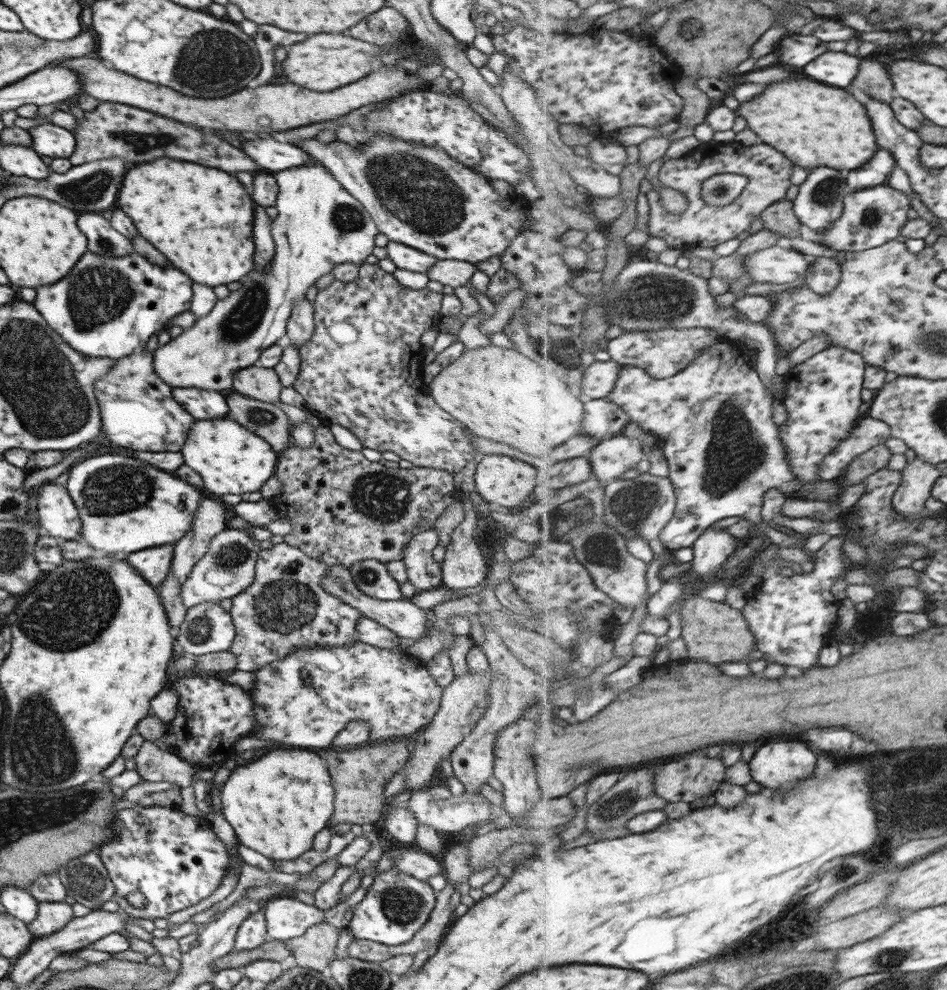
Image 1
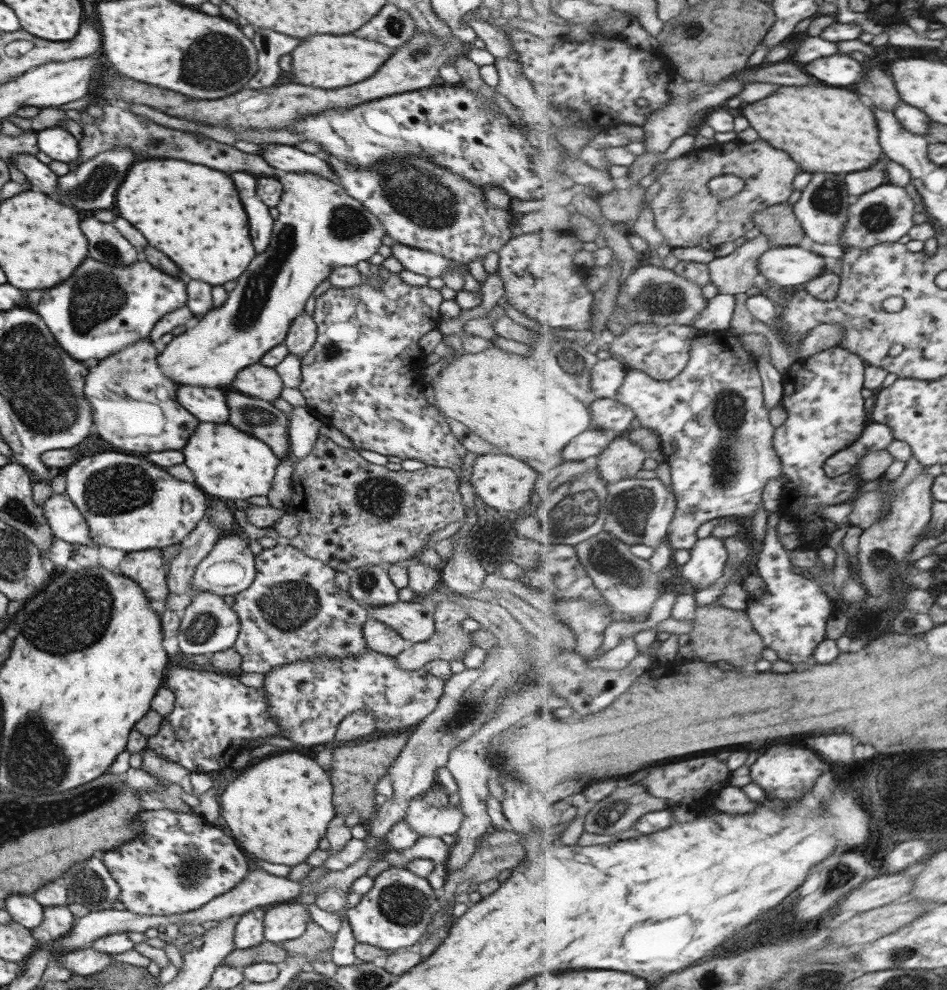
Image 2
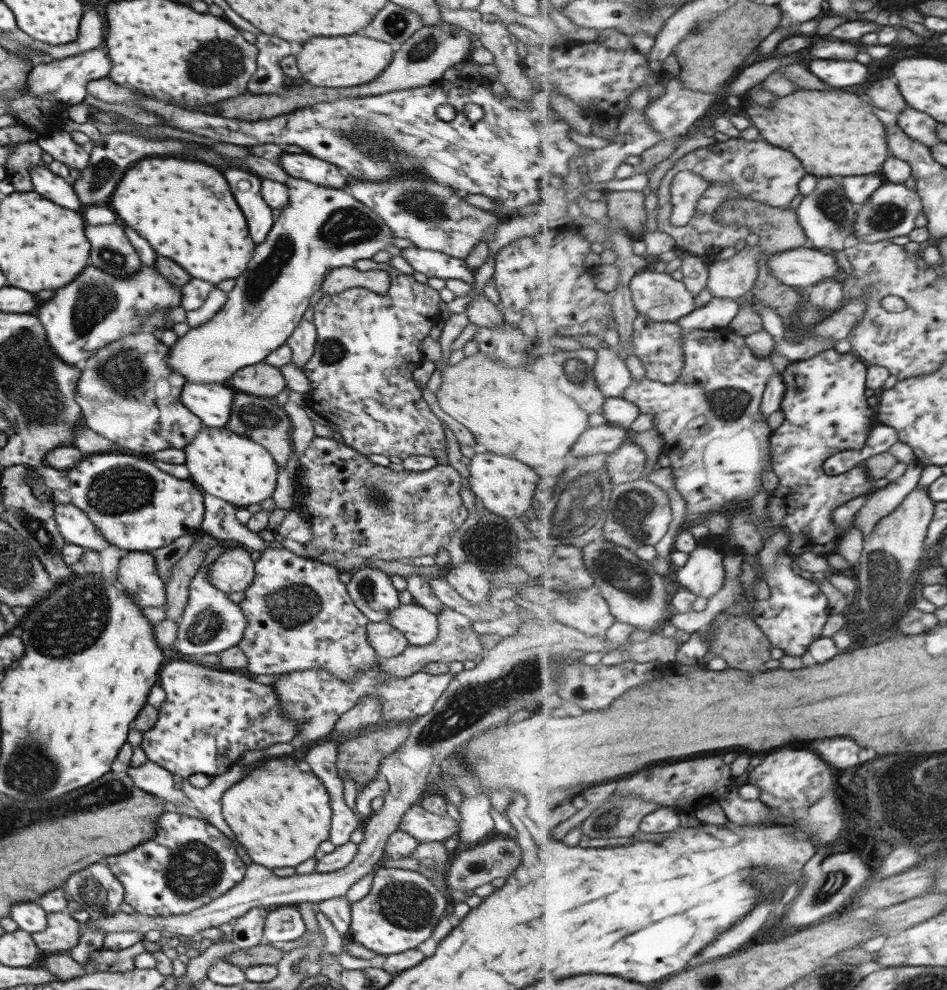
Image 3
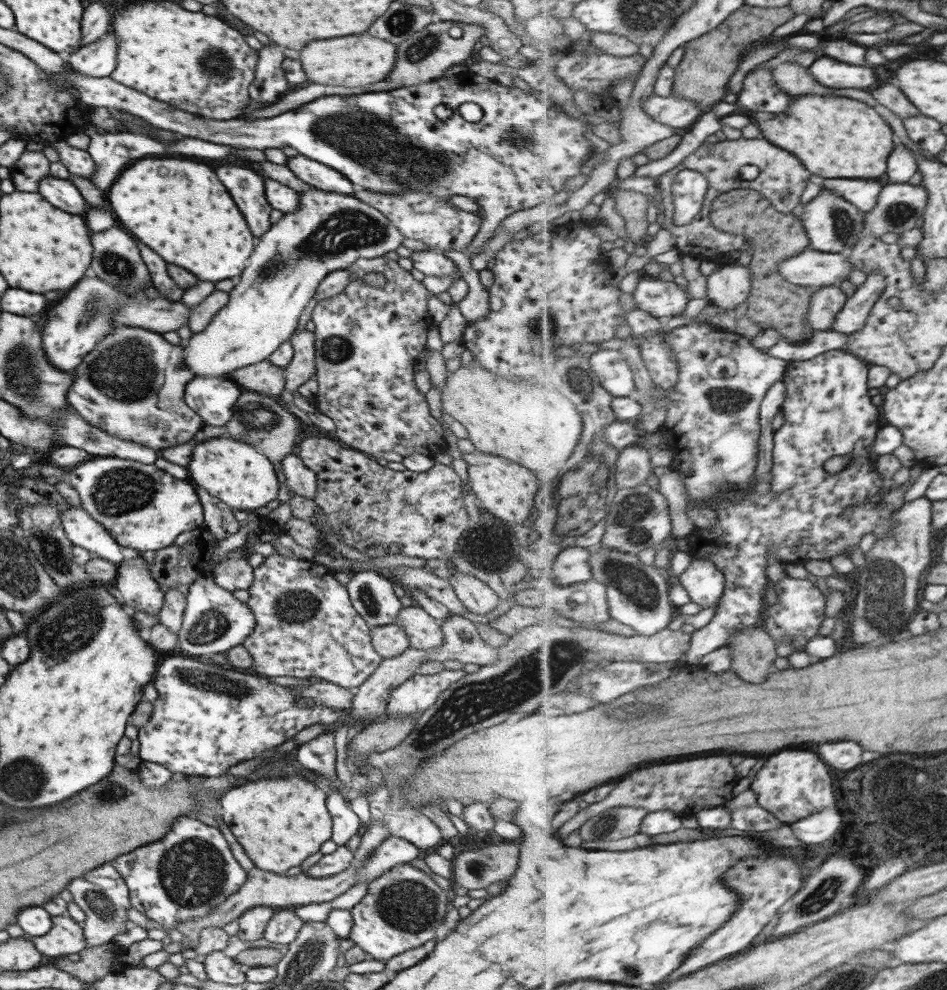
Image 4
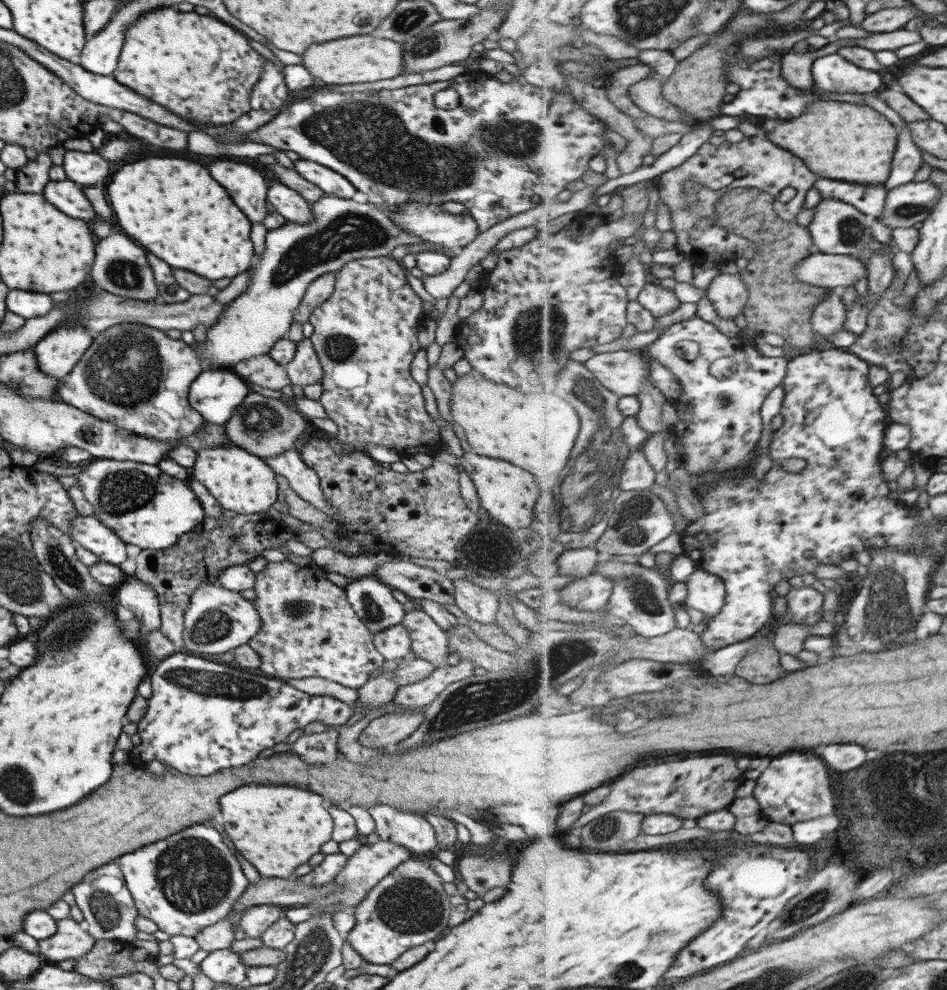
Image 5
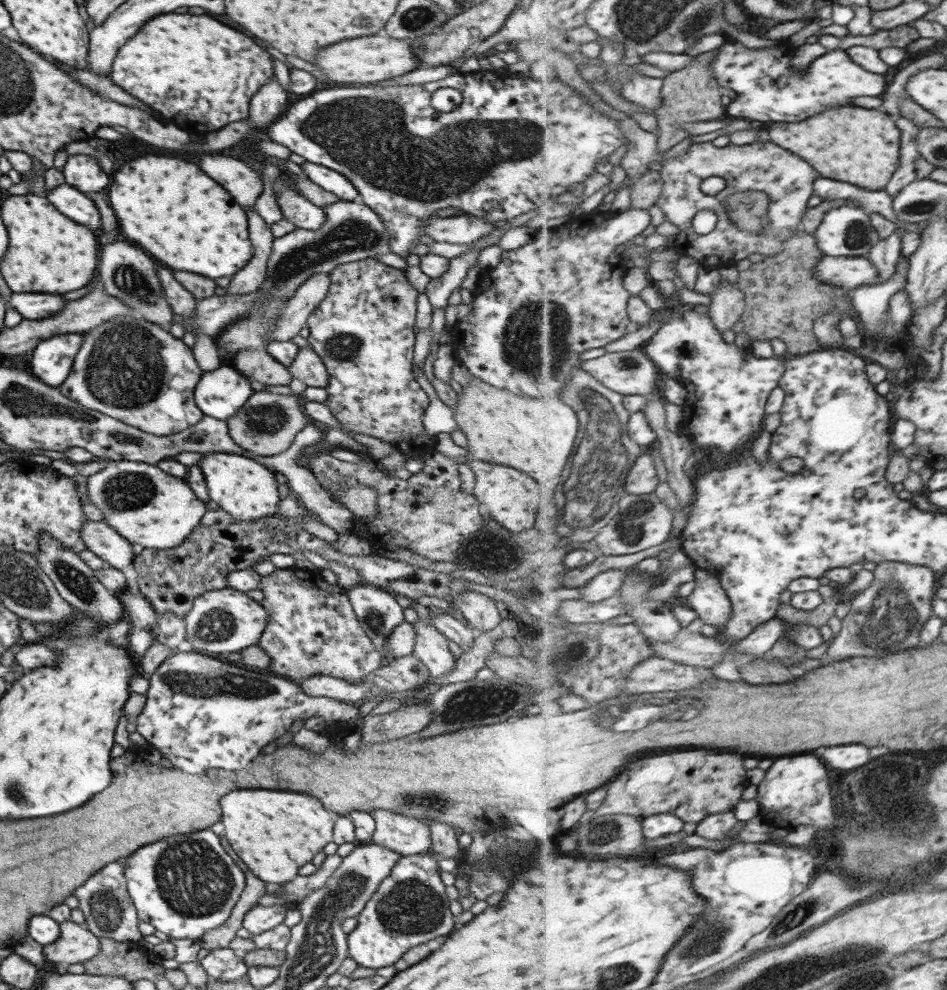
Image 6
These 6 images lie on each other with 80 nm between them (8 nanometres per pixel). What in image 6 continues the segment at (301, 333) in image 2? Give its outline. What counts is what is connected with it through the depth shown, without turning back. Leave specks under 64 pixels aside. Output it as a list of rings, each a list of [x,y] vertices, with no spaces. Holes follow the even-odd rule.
[[[309,346],[299,347],[295,358],[287,367],[291,378],[297,378],[306,387],[325,388],[328,374],[321,359]]]

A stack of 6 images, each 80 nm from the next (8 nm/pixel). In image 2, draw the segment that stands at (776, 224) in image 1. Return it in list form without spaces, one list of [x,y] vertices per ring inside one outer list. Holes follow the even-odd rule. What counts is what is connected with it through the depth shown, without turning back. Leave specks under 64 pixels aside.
[[[789,203],[767,207],[756,215],[754,223],[769,236],[773,248],[799,244],[806,235]]]

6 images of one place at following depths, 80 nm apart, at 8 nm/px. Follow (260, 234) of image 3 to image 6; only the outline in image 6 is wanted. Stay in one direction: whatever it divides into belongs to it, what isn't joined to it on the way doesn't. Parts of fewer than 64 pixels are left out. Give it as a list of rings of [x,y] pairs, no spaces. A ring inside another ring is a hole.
[[[203,154],[199,158],[199,168],[217,184],[221,184],[241,208],[253,206],[262,191],[257,172],[249,165],[234,158]]]

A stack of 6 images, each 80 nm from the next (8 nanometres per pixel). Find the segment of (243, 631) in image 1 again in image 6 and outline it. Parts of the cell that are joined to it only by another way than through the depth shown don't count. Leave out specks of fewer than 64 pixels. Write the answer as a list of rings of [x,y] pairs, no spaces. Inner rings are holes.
[[[273,568],[268,575],[260,576],[258,589],[263,593],[263,600],[258,604],[265,609],[267,620],[256,645],[269,657],[269,666],[265,669],[267,673],[294,681],[309,675],[329,676],[357,685],[362,683],[360,680],[367,674],[380,668],[382,656],[361,630],[347,591],[339,584],[325,582],[319,570],[311,572],[307,568]]]

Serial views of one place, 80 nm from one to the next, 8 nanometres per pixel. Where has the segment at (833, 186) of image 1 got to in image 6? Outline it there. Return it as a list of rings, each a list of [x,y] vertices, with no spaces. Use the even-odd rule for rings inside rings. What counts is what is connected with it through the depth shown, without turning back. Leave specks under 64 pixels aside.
[[[861,206],[829,209],[813,234],[827,256],[867,257],[881,240]]]

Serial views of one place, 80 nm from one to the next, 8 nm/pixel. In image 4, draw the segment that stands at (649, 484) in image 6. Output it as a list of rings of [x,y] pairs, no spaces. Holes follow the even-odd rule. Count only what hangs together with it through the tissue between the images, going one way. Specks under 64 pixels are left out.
[[[633,444],[622,449],[616,460],[617,487],[645,485],[651,474],[651,463],[651,453],[645,447]]]

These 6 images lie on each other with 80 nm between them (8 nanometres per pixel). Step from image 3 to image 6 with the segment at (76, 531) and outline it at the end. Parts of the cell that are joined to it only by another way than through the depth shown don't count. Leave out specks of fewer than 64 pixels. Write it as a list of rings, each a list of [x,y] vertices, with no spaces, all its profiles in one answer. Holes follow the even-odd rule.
[[[85,521],[80,528],[80,539],[85,549],[95,553],[109,567],[121,570],[132,562],[131,543],[104,521]]]

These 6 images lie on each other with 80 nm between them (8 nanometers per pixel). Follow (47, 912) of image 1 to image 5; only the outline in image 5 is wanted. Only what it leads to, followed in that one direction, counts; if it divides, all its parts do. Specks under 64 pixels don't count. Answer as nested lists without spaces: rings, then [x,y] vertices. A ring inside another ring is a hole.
[[[71,917],[56,920],[55,928],[51,936],[37,941],[38,954],[45,963],[56,964],[69,958],[77,960],[92,949],[95,940]]]

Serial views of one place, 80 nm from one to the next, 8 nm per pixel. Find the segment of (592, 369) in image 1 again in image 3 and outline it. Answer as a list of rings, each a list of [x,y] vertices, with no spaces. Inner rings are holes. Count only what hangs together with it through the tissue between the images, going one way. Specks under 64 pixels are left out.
[[[606,345],[599,348],[598,359],[594,363],[594,375],[599,390],[608,398],[621,397],[631,384],[632,372],[625,356],[619,348]]]

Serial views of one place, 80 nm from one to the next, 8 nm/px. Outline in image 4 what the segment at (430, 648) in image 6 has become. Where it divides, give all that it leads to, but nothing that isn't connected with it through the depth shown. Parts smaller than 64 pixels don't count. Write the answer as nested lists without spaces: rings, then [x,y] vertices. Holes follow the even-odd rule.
[[[420,607],[401,608],[393,625],[405,632],[409,648],[427,650],[443,643],[439,622]]]

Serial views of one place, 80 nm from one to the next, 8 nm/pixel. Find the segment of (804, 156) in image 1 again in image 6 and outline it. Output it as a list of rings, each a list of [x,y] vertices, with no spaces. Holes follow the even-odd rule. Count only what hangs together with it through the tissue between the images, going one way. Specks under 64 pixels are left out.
[[[859,106],[829,108],[821,116],[811,116],[801,124],[777,122],[771,124],[769,134],[775,144],[805,156],[817,172],[825,178],[857,184],[865,190],[886,190],[889,182],[901,167],[902,133],[897,128],[896,117],[879,110]]]

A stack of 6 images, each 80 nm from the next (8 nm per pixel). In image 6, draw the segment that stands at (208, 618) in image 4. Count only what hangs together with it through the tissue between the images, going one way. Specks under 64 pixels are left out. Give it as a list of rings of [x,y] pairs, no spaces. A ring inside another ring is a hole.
[[[225,587],[203,592],[192,600],[191,608],[185,614],[185,641],[191,644],[193,651],[214,652],[223,657],[255,645],[265,630],[266,620],[265,609],[239,590]]]

